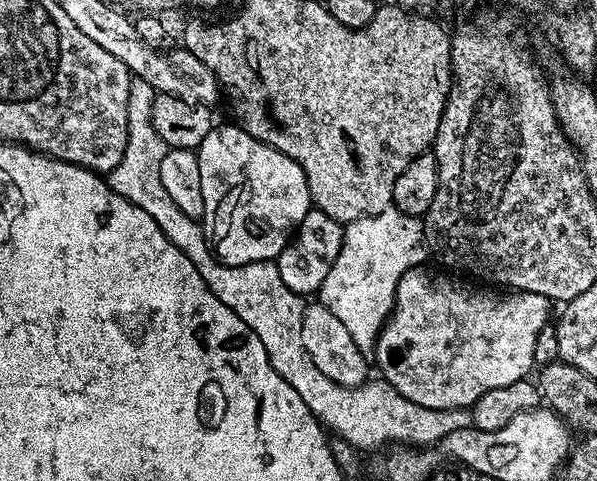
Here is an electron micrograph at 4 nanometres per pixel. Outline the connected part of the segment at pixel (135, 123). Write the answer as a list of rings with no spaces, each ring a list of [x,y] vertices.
[[[131,79],[128,94],[128,146],[125,147],[124,158],[107,175],[106,181],[114,192],[152,214],[153,220],[164,230],[169,240],[181,252],[188,254],[216,298],[220,298],[220,302],[232,309],[252,329],[256,338],[264,342],[272,370],[276,370],[276,374],[280,374],[284,382],[288,382],[288,386],[300,394],[304,406],[312,410],[318,423],[335,437],[346,440],[359,450],[382,450],[387,446],[429,448],[452,434],[452,430],[471,427],[474,423],[473,411],[464,408],[432,410],[428,406],[420,406],[404,398],[396,386],[381,378],[367,379],[365,384],[355,388],[340,386],[340,382],[332,382],[332,378],[317,368],[308,350],[304,350],[302,319],[306,304],[303,297],[284,284],[277,263],[265,260],[251,264],[222,263],[215,257],[203,225],[184,214],[169,198],[160,181],[160,162],[166,157],[168,146],[151,124],[155,95],[154,87],[148,82]]]

